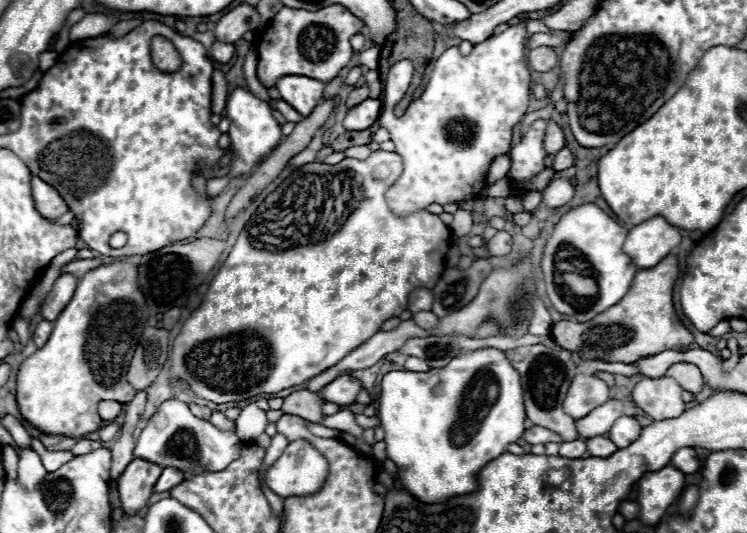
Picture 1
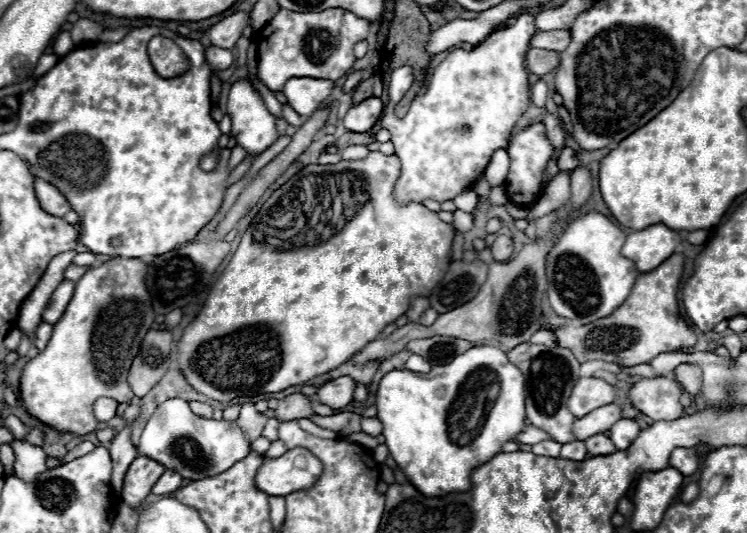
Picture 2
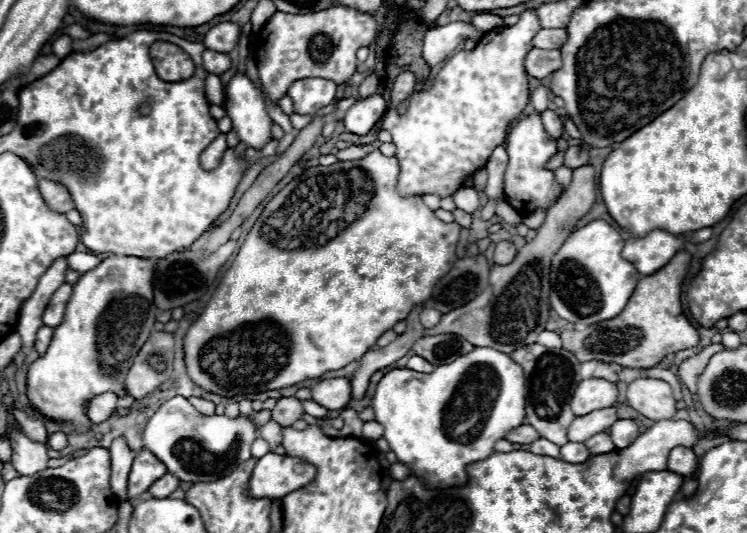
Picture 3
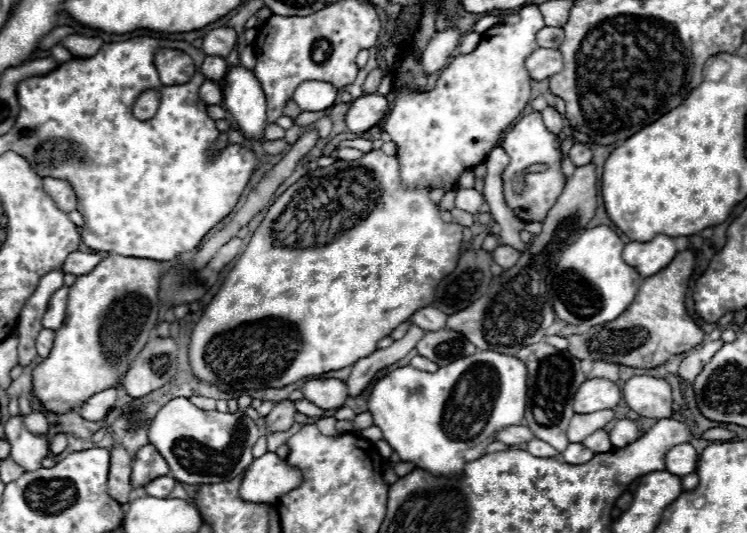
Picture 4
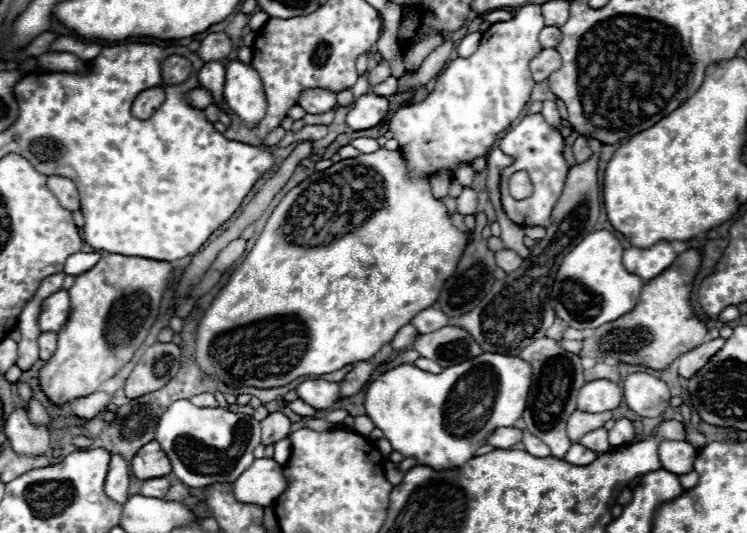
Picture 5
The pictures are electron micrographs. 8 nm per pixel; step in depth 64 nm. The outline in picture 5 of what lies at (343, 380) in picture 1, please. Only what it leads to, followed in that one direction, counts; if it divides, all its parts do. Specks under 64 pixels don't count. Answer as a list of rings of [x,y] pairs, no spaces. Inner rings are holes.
[[[306,380],[300,386],[296,386],[296,396],[306,402],[308,406],[322,410],[322,408],[332,408],[340,398],[338,398],[338,384],[336,382],[326,382],[326,380]]]

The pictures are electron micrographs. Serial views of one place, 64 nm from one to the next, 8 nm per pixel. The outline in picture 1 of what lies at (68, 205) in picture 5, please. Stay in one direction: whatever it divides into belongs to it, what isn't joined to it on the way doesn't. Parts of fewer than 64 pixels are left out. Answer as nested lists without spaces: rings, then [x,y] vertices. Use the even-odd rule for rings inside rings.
[[[38,176],[32,178],[32,198],[36,202],[38,212],[48,220],[56,220],[70,210],[64,198],[58,194],[58,190],[40,180]]]

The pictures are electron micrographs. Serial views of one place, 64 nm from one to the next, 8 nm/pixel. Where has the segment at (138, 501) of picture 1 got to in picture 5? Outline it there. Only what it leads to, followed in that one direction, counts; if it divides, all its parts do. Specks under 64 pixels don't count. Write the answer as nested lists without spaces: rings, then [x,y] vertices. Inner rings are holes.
[[[152,440],[146,446],[142,446],[136,452],[136,456],[132,458],[132,472],[140,480],[162,478],[172,472],[172,464],[170,464],[170,458],[166,456],[166,452],[160,448],[160,444],[156,440]]]

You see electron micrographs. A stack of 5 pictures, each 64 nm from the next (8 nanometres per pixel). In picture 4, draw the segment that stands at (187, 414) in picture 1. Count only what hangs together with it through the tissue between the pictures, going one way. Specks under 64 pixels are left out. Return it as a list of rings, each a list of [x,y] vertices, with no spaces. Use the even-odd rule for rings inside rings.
[[[174,398],[156,414],[148,436],[168,462],[172,478],[184,484],[200,486],[232,480],[246,470],[254,460],[252,448],[260,438],[260,426],[244,412],[206,412],[196,408],[188,398]]]

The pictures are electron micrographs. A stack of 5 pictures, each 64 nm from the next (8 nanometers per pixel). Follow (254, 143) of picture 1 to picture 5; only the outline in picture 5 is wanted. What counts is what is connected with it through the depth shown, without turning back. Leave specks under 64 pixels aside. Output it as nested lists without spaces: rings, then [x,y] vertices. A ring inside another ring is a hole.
[[[240,60],[224,64],[226,84],[224,100],[248,126],[254,126],[266,114],[266,96],[258,72]]]

